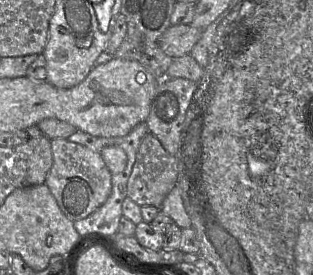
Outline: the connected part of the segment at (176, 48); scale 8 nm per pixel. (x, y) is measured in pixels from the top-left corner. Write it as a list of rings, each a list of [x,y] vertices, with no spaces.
[[[191,24],[171,25],[159,38],[159,46],[168,56],[179,58],[191,53],[202,33]]]

